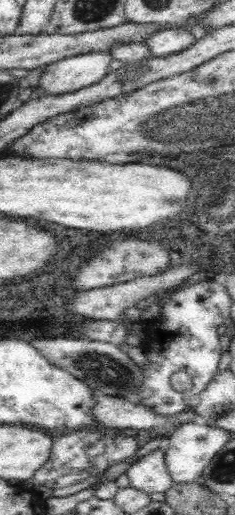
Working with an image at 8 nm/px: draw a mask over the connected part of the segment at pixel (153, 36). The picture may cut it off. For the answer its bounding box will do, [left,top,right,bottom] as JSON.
[141,26,195,57]

